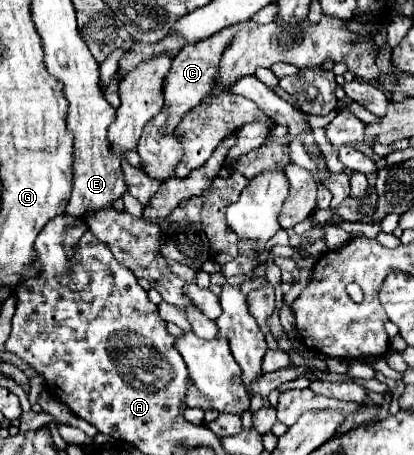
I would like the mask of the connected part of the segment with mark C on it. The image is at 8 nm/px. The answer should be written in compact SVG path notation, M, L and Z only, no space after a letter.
M248 20L246 24L238 24L232 28L224 28L220 32L216 32L216 36L210 36L208 40L200 40L200 44L186 44L172 62L172 68L168 72L168 76L162 82L162 96L164 96L164 106L168 108L168 118L166 118L166 128L164 132L170 134L180 122L182 118L194 108L198 106L198 102L210 94L212 84L214 84L214 76L216 76L216 68L218 68L218 60L224 54L228 42L242 30L242 28L256 28L256 22Z

